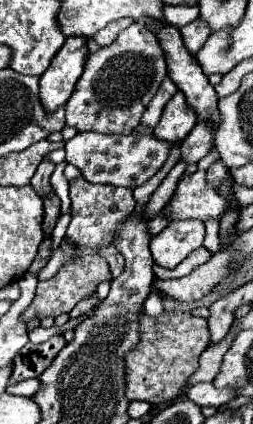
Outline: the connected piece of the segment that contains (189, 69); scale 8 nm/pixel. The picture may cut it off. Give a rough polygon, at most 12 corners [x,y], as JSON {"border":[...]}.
{"border":[[175,26],[155,34],[197,118],[217,122],[217,94]]}

